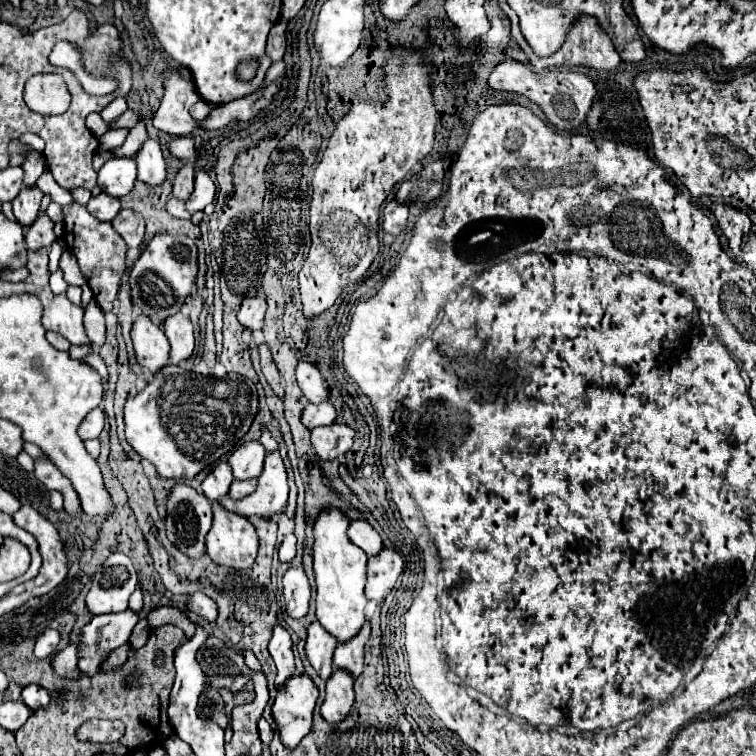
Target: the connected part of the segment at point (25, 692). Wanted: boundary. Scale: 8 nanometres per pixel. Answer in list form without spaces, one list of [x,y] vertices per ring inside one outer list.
[[[28,684],[26,688],[22,688],[22,702],[30,708],[30,712],[34,712],[34,710],[46,708],[50,704],[50,694],[46,688],[42,688],[38,684]]]

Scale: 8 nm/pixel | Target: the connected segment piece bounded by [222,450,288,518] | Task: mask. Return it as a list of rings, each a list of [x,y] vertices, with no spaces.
[[[266,452],[264,470],[258,478],[258,488],[254,494],[244,498],[242,502],[234,502],[230,498],[222,500],[222,506],[240,516],[278,516],[288,502],[288,484],[286,484],[286,468],[280,458],[280,452]]]

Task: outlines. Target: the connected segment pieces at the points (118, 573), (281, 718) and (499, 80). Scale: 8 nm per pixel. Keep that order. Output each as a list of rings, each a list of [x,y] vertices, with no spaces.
[[[112,554],[94,574],[86,594],[86,608],[92,614],[124,612],[128,598],[136,590],[136,570],[126,554]]]
[[[302,674],[286,680],[284,690],[278,692],[272,716],[280,730],[280,740],[286,748],[294,748],[312,728],[312,712],[318,700],[318,688]]]
[[[506,60],[502,64],[498,64],[494,68],[494,72],[490,74],[488,80],[490,88],[498,90],[498,92],[514,92],[520,96],[526,96],[528,100],[536,102],[542,112],[546,114],[548,122],[558,128],[560,132],[572,132],[574,128],[578,128],[584,120],[586,114],[590,112],[590,104],[596,96],[596,88],[594,82],[580,72],[530,72],[524,64],[514,62],[514,60]]]

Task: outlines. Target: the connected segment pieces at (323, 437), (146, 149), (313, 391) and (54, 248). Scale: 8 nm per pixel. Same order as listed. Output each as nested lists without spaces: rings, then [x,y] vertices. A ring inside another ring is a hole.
[[[330,424],[312,430],[312,446],[320,460],[334,460],[352,448],[354,430],[344,424]]]
[[[152,138],[146,140],[142,150],[136,154],[138,180],[146,186],[162,186],[166,182],[166,162],[160,144]]]
[[[298,362],[298,366],[296,366],[296,380],[298,380],[298,386],[300,386],[302,394],[312,404],[328,400],[328,392],[324,388],[324,380],[322,380],[322,376],[320,376],[320,372],[318,372],[318,368],[314,364]]]
[[[57,237],[50,247],[49,252],[49,271],[50,273],[54,273],[59,268],[59,261],[62,255],[62,249],[58,242],[60,237]]]

